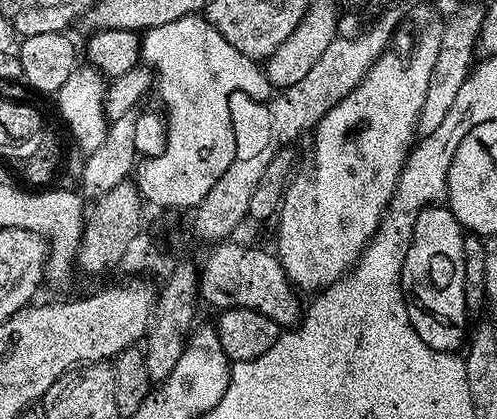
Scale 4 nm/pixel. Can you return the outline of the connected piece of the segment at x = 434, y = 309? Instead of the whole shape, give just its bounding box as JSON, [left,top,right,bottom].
[402,205,469,353]

